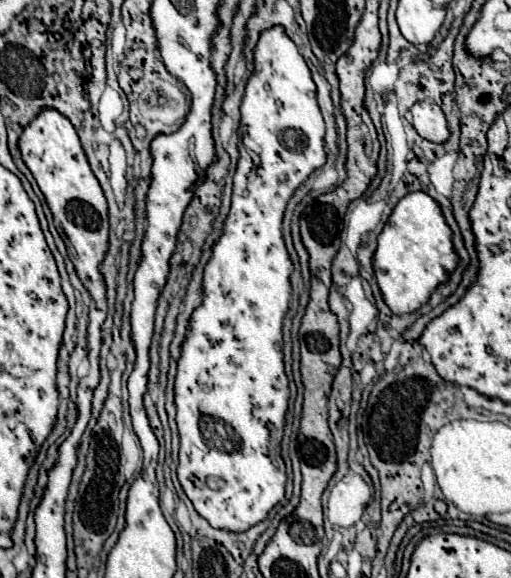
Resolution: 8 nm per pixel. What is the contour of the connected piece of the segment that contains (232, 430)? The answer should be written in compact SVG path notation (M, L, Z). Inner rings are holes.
M283 27L267 29L259 37L259 43L255 47L255 69L253 69L253 75L247 81L245 97L243 97L243 103L241 103L239 135L241 135L241 141L239 141L241 159L237 163L237 171L235 171L235 177L233 177L231 211L229 211L229 217L225 219L225 231L213 247L213 257L205 267L205 277L203 277L203 297L205 299L203 299L201 307L197 307L191 315L191 325L189 325L189 331L187 331L187 339L183 343L183 351L181 351L181 359L179 359L179 367L177 367L177 379L175 379L177 425L179 425L179 437L181 437L179 467L177 467L179 483L181 483L183 491L187 493L187 497L191 499L191 503L195 505L197 513L201 517L205 517L211 527L231 531L231 533L243 533L243 531L251 529L253 525L261 523L269 515L269 511L285 497L287 475L285 475L285 463L283 463L283 457L281 457L281 439L283 439L285 413L287 413L287 403L289 403L289 385L287 385L287 375L285 375L285 367L283 367L283 333L281 333L281 327L283 327L283 319L289 311L289 299L291 299L289 277L293 273L293 263L291 263L291 257L289 257L285 241L283 241L281 223L283 223L283 211L285 211L287 201L291 199L291 195L297 191L297 187L301 183L305 183L305 179L317 167L325 165L325 161L327 161L327 155L325 155L325 121L323 121L319 105L317 105L317 87L313 83L313 77L311 77L311 71L309 71L305 59L301 57L297 45L285 35ZM209 475L225 479L225 487L221 487L217 491L211 491L205 483L205 479Z

